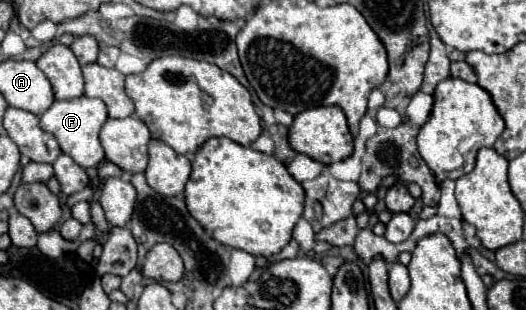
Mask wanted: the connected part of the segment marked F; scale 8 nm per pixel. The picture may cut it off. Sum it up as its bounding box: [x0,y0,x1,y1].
[41,96,107,168]

